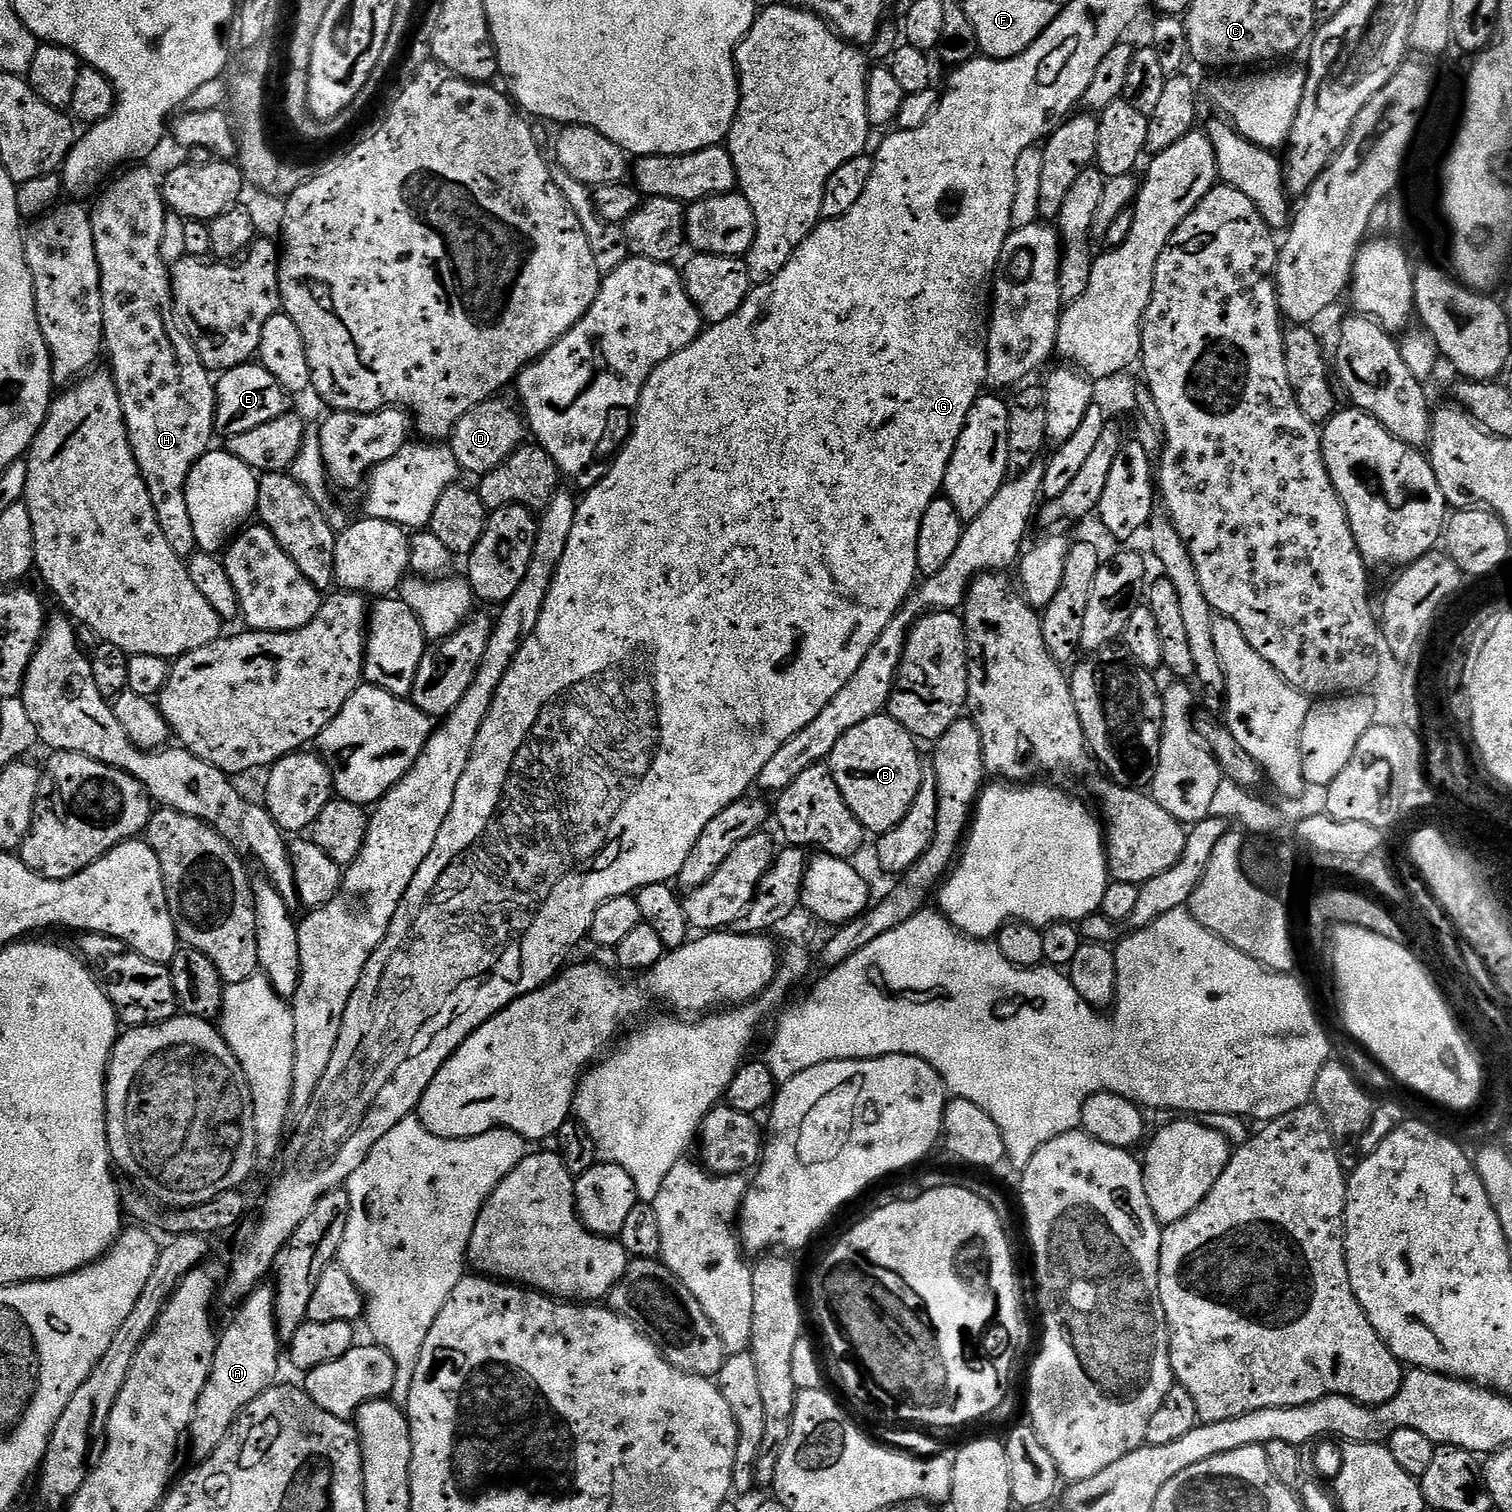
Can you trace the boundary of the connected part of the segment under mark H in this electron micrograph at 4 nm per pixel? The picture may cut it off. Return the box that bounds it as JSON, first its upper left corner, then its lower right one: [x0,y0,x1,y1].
[90,166,217,558]

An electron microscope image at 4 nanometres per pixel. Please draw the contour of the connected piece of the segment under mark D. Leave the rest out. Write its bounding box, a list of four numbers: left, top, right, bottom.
[450,398,526,474]

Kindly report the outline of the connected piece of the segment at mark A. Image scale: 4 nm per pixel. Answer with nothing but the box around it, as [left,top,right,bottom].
[190,1286,282,1458]

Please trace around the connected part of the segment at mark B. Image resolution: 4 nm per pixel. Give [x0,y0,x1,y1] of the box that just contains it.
[828,714,926,833]

